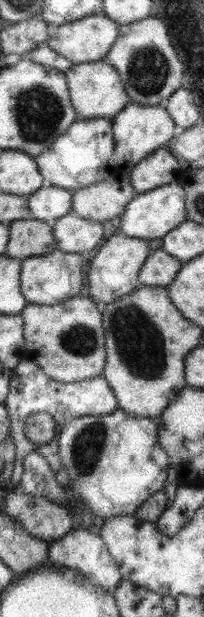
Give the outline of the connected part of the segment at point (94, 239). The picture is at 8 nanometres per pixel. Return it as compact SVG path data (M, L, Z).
M74 213L55 219L51 224L57 250L68 254L97 249L104 239L101 222Z

